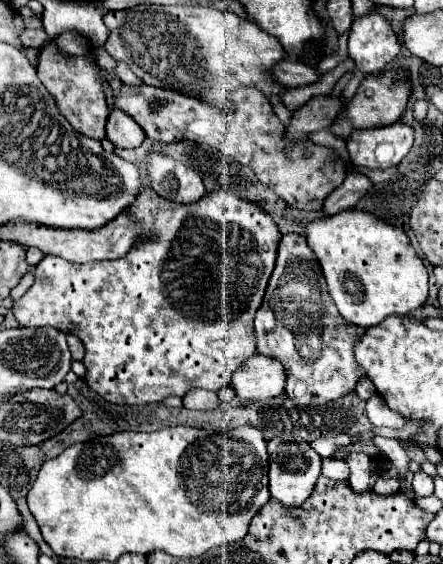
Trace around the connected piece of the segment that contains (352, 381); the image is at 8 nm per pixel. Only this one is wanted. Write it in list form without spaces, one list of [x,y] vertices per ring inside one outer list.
[[[286,234],[278,248],[276,268],[270,276],[264,300],[254,318],[258,350],[280,360],[286,370],[286,388],[290,400],[300,406],[318,406],[338,400],[356,390],[366,372],[354,360],[352,344],[362,328],[348,326],[338,316],[336,304],[330,300],[324,276],[316,256],[310,252],[306,238]]]

